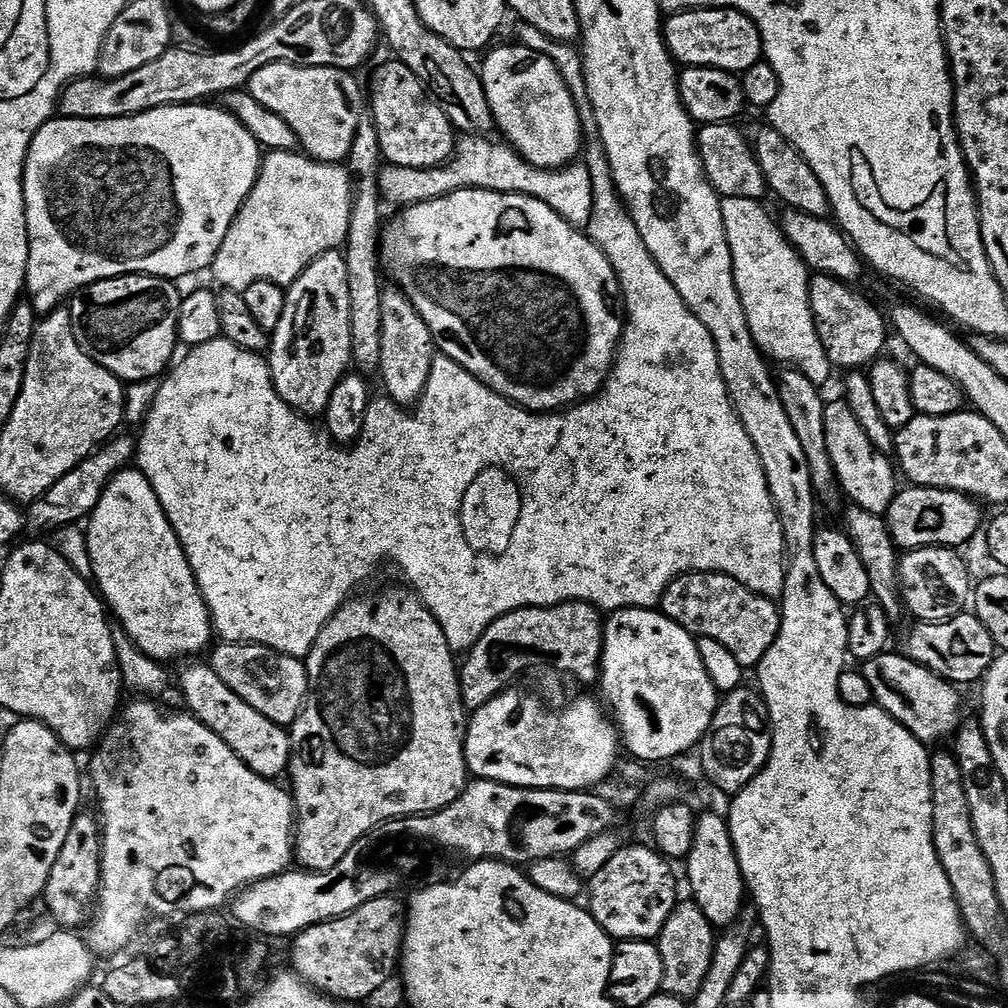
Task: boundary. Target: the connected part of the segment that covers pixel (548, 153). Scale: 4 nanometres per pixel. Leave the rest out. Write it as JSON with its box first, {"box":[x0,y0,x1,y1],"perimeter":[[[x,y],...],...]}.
{"box":[482,46,586,170],"perimeter":[[[523,46],[515,47],[493,47],[483,57],[485,60],[484,68],[482,67],[482,79],[495,127],[504,131],[503,139],[523,156],[526,163],[533,164],[536,168],[553,170],[567,168],[581,155],[586,143],[585,125],[580,119],[580,112],[576,108],[574,98],[558,70],[558,66],[554,66],[554,62],[550,62],[548,56],[541,56]]]}

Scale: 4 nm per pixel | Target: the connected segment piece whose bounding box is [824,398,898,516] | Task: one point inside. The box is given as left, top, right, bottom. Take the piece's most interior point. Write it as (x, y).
(866, 476)

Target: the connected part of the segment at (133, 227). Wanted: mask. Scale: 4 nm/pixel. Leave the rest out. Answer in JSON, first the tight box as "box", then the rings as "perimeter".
{"box":[24,102,262,318],"perimeter":[[[208,102],[195,104],[171,104],[142,114],[109,120],[69,120],[53,118],[32,135],[32,141],[24,163],[24,209],[28,223],[30,258],[28,272],[24,275],[26,296],[37,317],[43,318],[61,307],[73,294],[100,280],[112,280],[116,276],[161,276],[163,280],[179,281],[179,276],[192,276],[195,272],[207,273],[216,261],[218,250],[238,214],[246,202],[250,190],[260,173],[262,147],[251,136],[239,118],[223,107],[211,108]]]}

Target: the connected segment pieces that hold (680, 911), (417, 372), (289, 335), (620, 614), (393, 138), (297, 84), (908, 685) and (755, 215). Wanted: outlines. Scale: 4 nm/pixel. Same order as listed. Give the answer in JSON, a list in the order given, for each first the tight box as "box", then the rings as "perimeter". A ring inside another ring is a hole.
[{"box":[658,903,718,998],"perimeter":[[[677,903],[658,937],[658,947],[662,954],[662,989],[681,998],[691,998],[698,994],[698,990],[702,990],[702,982],[714,958],[718,935],[717,929],[713,928],[697,904],[687,903]]]},{"box":[378,287,434,406],"perimeter":[[[385,287],[382,294],[382,362],[378,376],[384,379],[383,391],[388,399],[401,406],[415,405],[426,390],[433,355],[434,341],[430,326],[426,326],[422,314],[418,314],[407,294],[399,288]]]},{"box":[266,250,353,418],"perimeter":[[[333,250],[322,254],[295,280],[287,285],[286,310],[282,310],[282,322],[270,333],[270,347],[266,353],[268,369],[276,387],[276,393],[294,409],[309,418],[319,417],[327,410],[327,403],[343,377],[353,367],[350,350],[350,286],[346,278],[346,262],[343,251]]]},{"box":[598,608,718,762],"perimeter":[[[622,608],[607,617],[598,669],[599,695],[629,757],[640,762],[672,760],[691,748],[693,751],[707,734],[716,713],[718,693],[714,682],[710,682],[710,676],[706,674],[706,666],[702,666],[702,654],[698,654],[696,641],[697,637],[659,610]]]},{"box":[370,58,458,168],"perimeter":[[[395,58],[389,61],[372,76],[370,119],[376,123],[381,157],[389,164],[407,168],[438,168],[447,164],[458,139],[451,122],[410,66]]]},{"box":[247,64,362,164],"perimeter":[[[271,64],[250,78],[247,91],[266,108],[278,114],[299,140],[299,147],[323,164],[347,161],[350,146],[354,146],[356,131],[362,119],[360,113],[360,84],[351,71],[342,68],[303,68],[297,64]]]},{"box":[862,650,961,746],"perimeter":[[[885,650],[879,656],[863,661],[862,673],[872,691],[873,701],[899,724],[906,726],[906,730],[910,730],[910,734],[914,734],[914,738],[918,738],[925,746],[936,746],[932,744],[947,736],[949,739],[960,727],[961,689],[918,662],[908,660],[895,651]]]},{"box":[720,196,834,386],"perimeter":[[[726,196],[720,201],[722,222],[726,226],[726,242],[732,255],[732,273],[740,301],[746,310],[748,329],[754,342],[769,361],[777,360],[780,366],[794,368],[806,378],[810,378],[810,382],[824,386],[824,383],[834,375],[834,369],[832,363],[828,361],[820,335],[816,333],[816,323],[812,317],[812,303],[808,297],[810,269],[788,241],[777,219],[774,220],[764,206],[761,201],[750,198]]]}]

